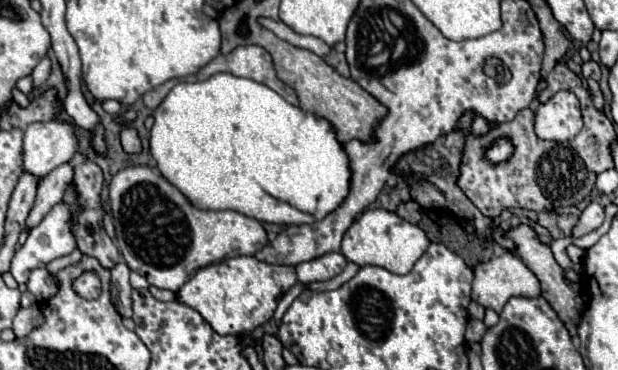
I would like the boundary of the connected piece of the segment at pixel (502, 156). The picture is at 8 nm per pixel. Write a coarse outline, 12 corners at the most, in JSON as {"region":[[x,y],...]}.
{"region":[[498,138],[484,148],[492,166],[508,162],[514,152],[512,140]]}

